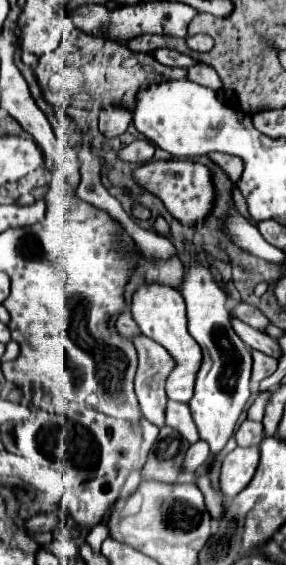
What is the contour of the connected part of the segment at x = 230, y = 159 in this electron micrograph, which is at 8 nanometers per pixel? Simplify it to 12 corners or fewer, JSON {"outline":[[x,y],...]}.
{"outline":[[209,153],[209,159],[227,171],[237,183],[243,173],[243,161],[227,153]]}

